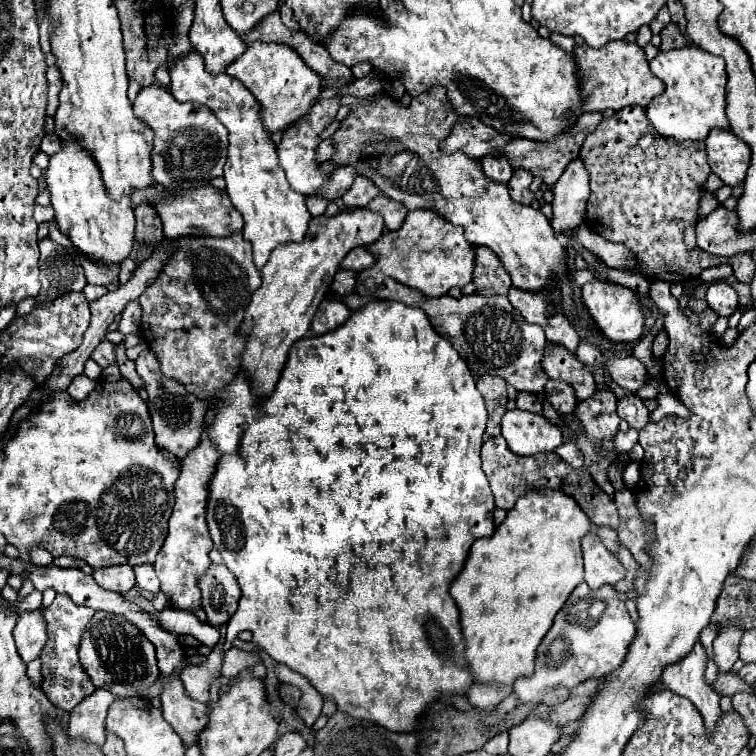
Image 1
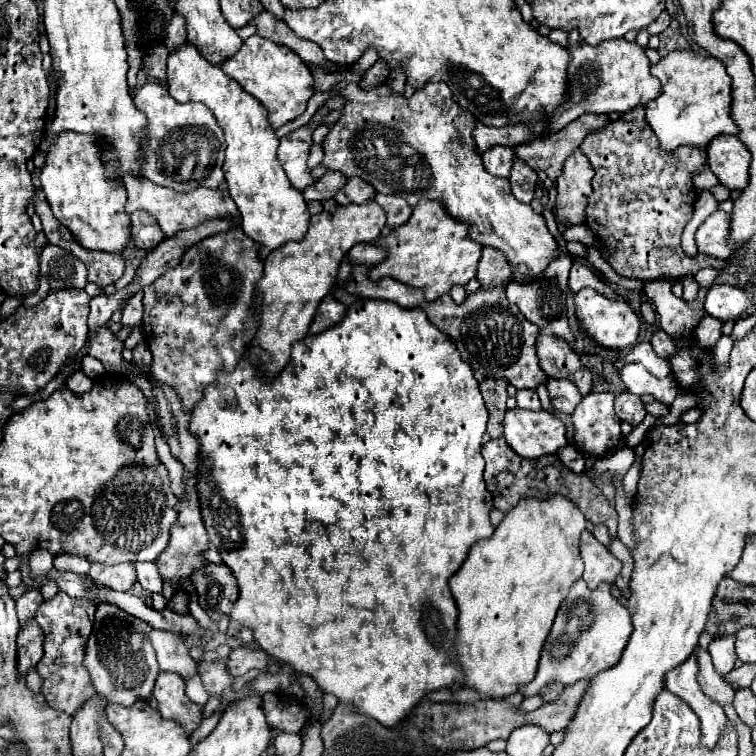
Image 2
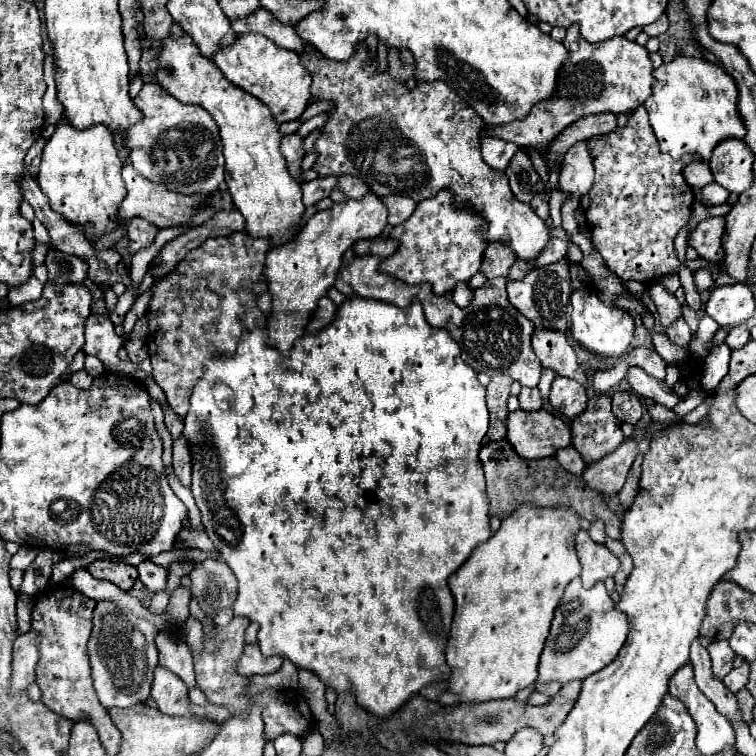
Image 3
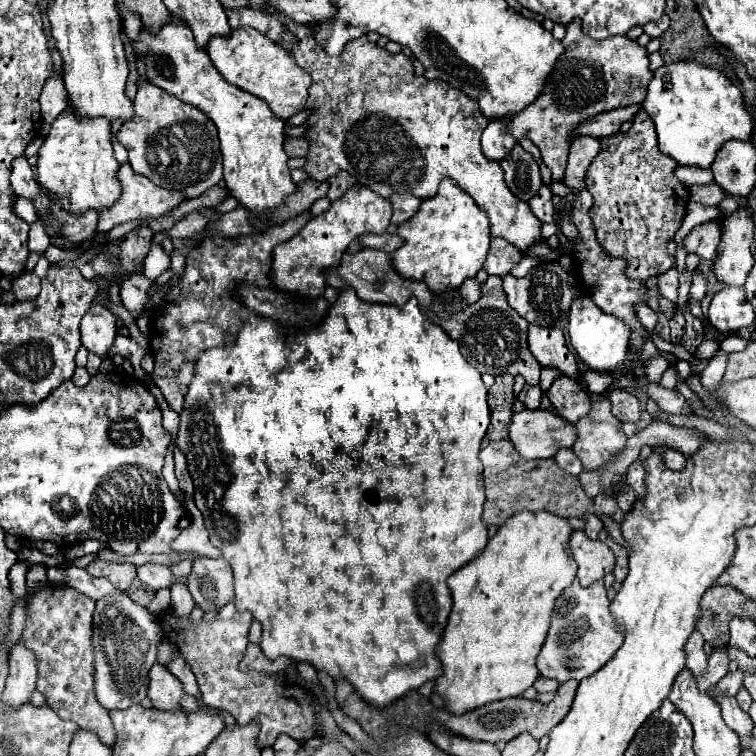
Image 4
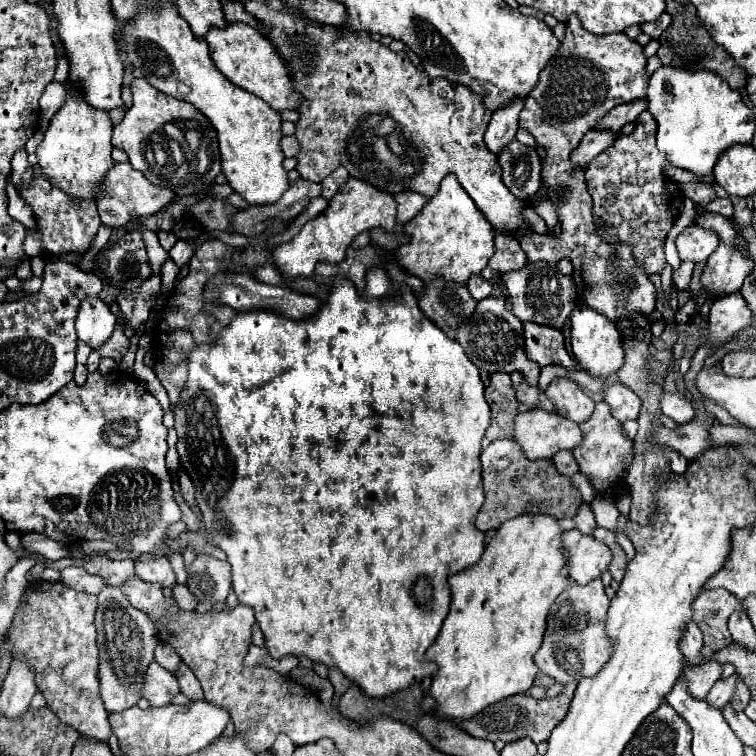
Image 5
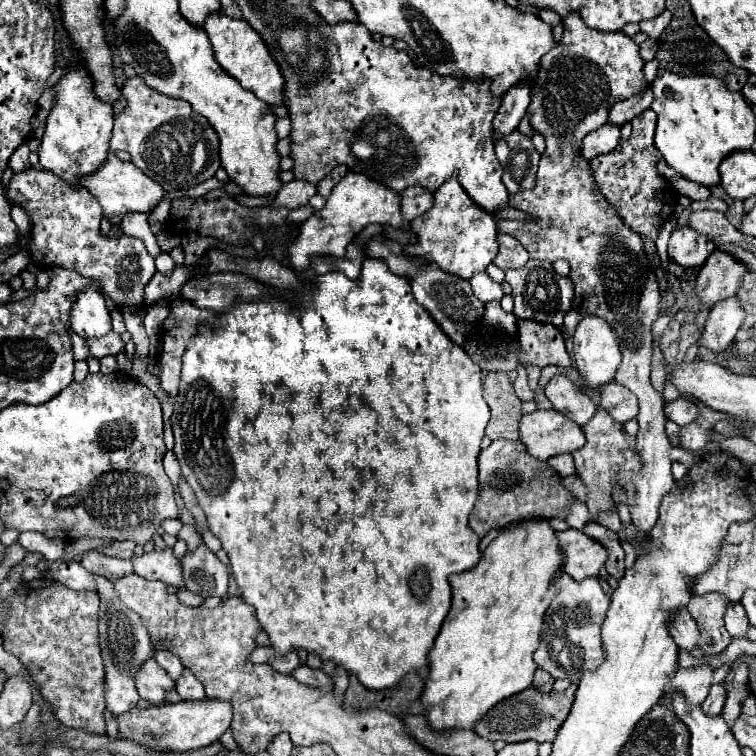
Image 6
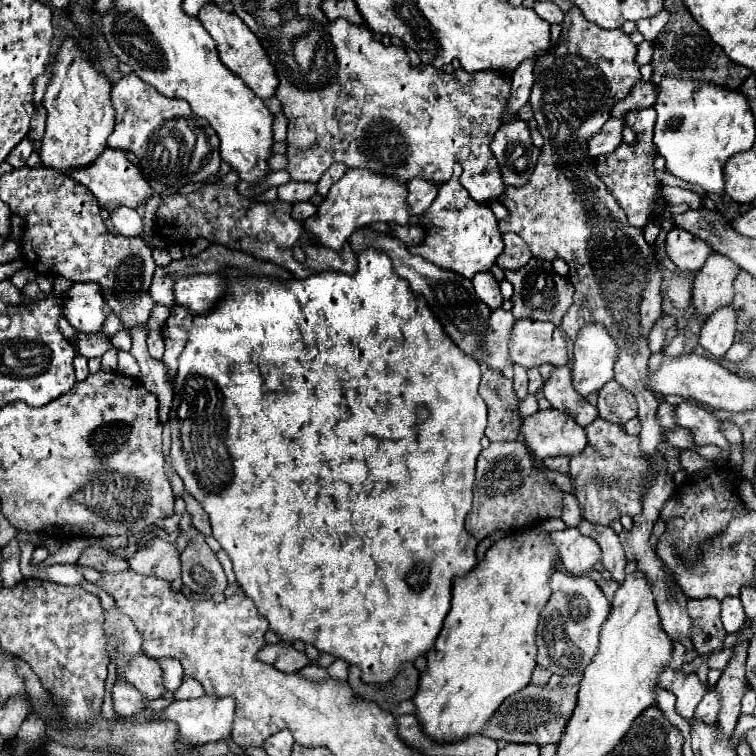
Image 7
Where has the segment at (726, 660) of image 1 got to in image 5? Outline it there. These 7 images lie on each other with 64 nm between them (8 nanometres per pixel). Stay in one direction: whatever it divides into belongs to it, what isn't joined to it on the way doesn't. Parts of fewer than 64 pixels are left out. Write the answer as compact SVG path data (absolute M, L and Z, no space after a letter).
M714 660L704 662L700 666L686 666L682 676L688 682L690 696L704 700L706 694L710 692L710 688L712 688L712 684L720 678L720 672L722 672L722 664L718 664Z

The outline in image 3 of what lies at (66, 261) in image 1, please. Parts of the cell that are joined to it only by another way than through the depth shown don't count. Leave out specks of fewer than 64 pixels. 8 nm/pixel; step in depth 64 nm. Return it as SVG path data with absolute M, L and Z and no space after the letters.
M58 250L48 252L44 264L48 268L48 280L52 282L84 282L88 270L84 258L62 254Z

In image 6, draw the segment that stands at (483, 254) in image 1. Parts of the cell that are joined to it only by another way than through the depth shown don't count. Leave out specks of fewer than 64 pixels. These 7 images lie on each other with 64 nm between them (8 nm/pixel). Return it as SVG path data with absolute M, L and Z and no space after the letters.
M498 234L498 242L500 242L500 252L494 260L494 264L502 270L508 268L522 268L526 266L526 262L530 260L528 250L510 234Z

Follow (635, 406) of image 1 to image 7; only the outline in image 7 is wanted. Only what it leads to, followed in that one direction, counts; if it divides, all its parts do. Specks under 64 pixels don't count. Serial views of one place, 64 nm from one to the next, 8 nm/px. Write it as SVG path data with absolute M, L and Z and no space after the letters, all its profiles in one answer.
M610 380L598 392L598 412L604 420L622 426L637 417L638 405L630 390L620 386L616 380Z

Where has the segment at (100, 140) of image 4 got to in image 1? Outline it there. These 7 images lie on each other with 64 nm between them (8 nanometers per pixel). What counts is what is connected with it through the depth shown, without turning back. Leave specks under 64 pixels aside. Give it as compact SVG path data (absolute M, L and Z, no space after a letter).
M78 140L62 142L60 150L50 156L50 164L48 164L46 172L44 172L44 182L46 182L46 190L50 192L52 208L56 212L54 218L58 222L60 230L72 240L72 244L80 252L84 252L92 260L98 260L98 262L116 262L116 264L120 264L130 254L132 244L134 244L134 226L136 226L134 210L130 208L130 200L116 202L116 200L112 200L108 196L96 160L90 156L90 152L86 148L82 148L82 144Z

